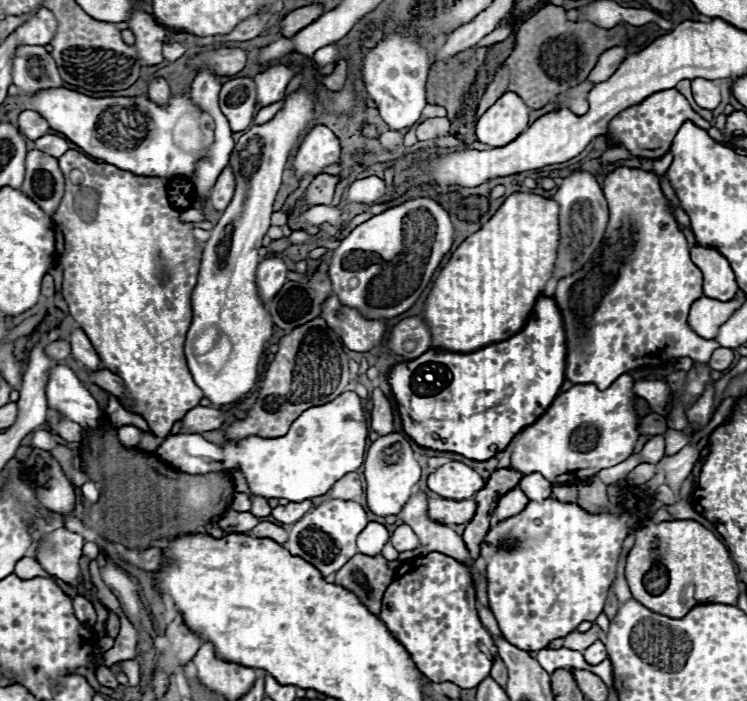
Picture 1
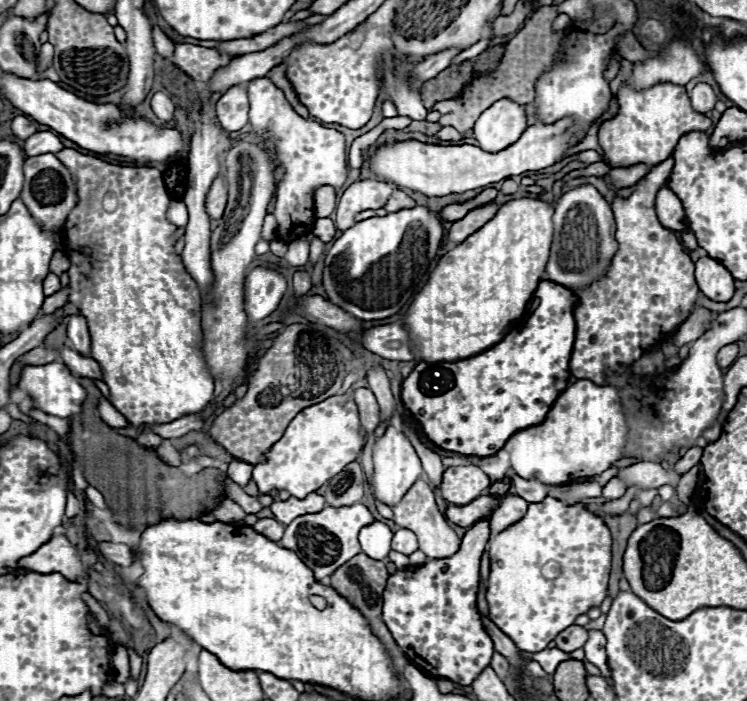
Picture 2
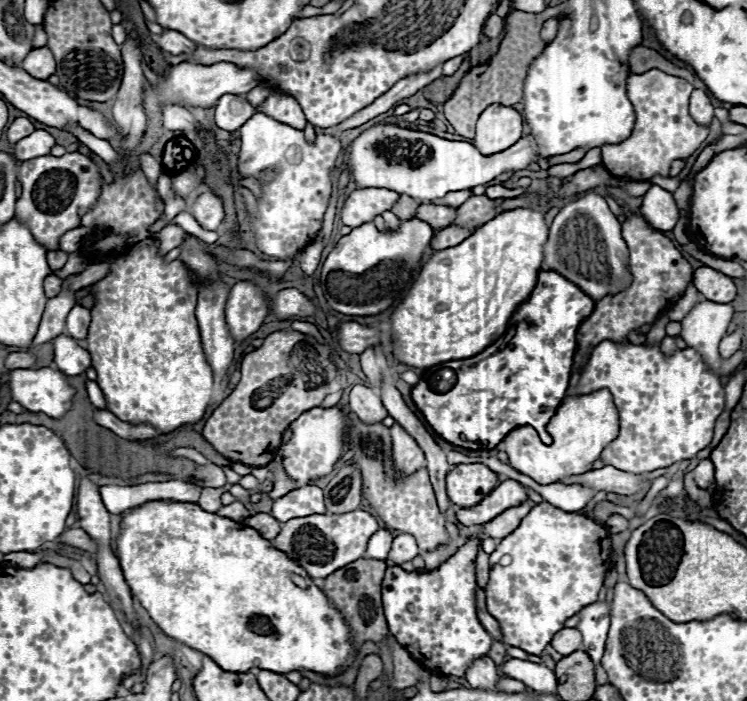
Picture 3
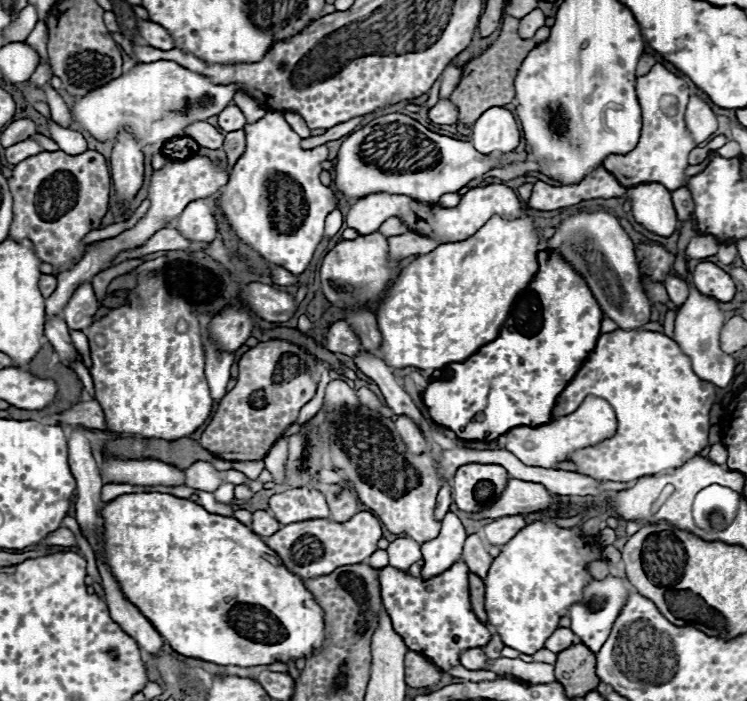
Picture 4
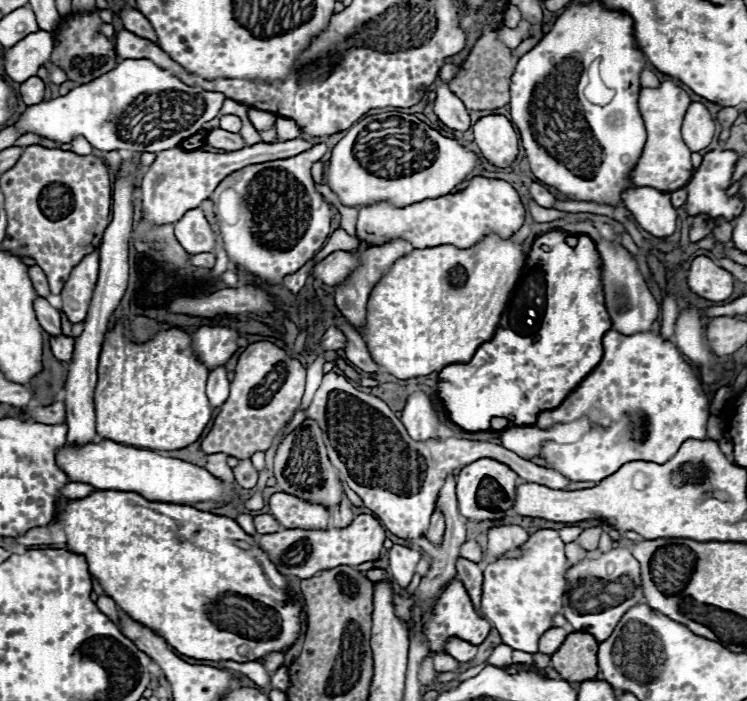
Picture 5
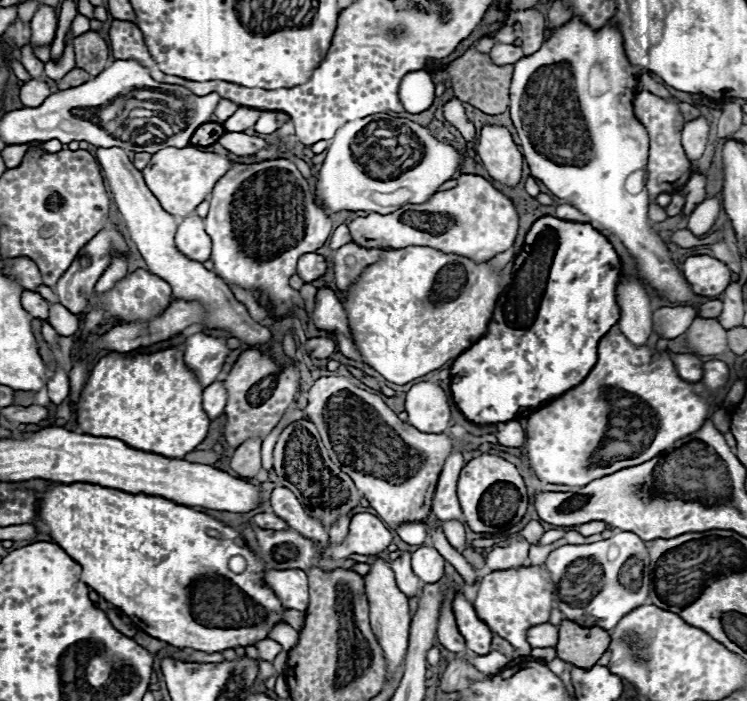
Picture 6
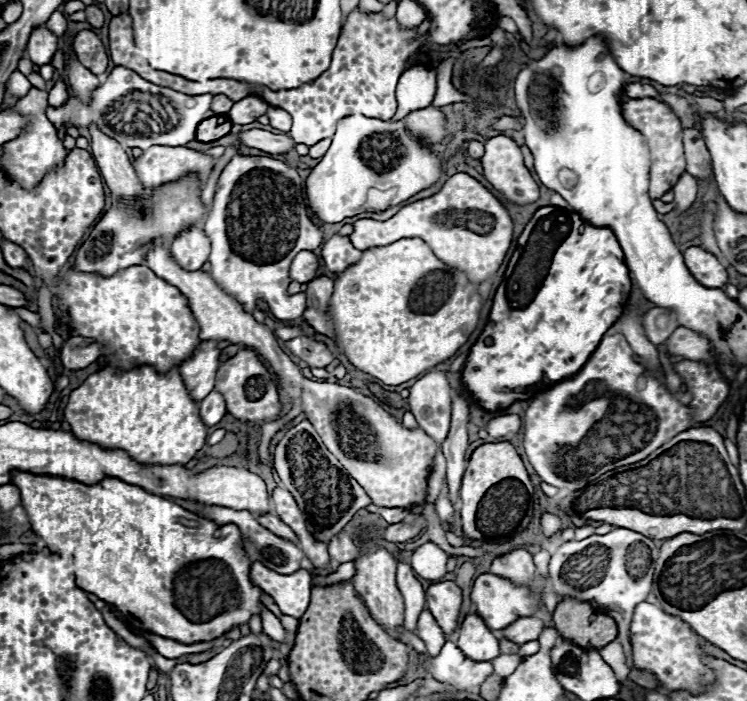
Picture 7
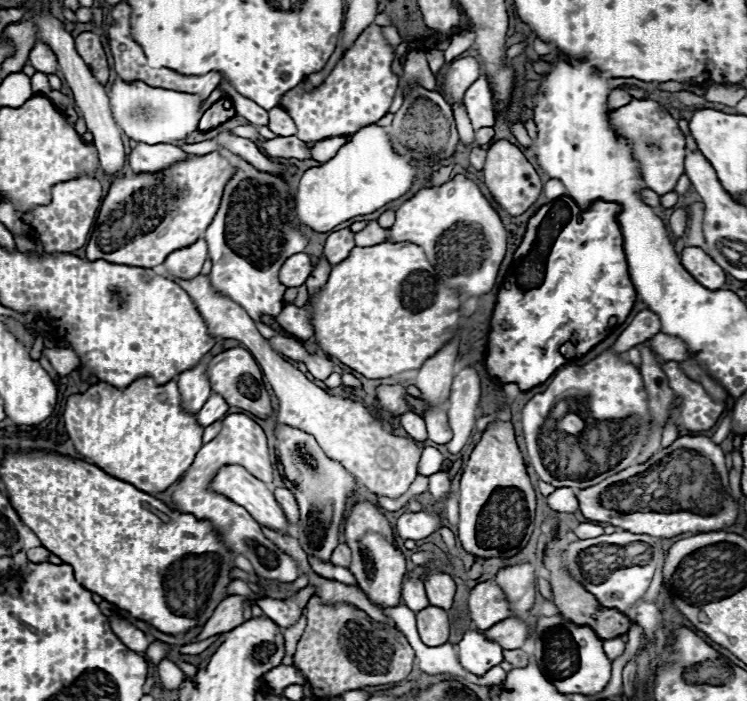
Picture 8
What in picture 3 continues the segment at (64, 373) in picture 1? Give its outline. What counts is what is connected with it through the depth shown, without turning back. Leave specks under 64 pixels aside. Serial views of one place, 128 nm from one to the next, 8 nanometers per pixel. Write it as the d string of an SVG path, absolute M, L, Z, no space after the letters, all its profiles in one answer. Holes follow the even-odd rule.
M18 368L10 372L12 398L30 412L42 412L50 418L62 418L70 406L76 390L66 382L66 376L54 368Z

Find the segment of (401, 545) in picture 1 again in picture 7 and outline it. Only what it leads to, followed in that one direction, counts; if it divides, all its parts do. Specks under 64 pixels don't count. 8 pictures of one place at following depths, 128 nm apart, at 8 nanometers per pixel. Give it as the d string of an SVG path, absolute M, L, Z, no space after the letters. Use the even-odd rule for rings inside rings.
M398 562L396 582L398 582L398 588L400 588L400 592L404 596L404 604L406 604L404 628L406 630L414 630L416 628L416 620L418 620L424 604L426 604L424 588L422 588L420 580L416 578L412 566L406 564L406 562Z

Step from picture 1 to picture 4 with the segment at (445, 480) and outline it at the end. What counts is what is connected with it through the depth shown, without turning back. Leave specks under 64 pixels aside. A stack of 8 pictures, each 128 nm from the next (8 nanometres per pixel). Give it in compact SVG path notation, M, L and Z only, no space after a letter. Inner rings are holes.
M498 464L460 466L452 480L452 496L460 510L476 512L500 496L508 482L508 472Z

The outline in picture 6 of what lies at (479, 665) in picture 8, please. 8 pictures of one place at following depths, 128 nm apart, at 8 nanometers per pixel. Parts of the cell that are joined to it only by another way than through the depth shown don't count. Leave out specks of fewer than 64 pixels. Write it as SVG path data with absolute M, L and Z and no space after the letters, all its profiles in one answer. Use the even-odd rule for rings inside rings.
M458 590L452 600L452 612L454 612L460 634L466 638L468 650L472 650L480 656L488 654L490 642L492 642L492 632L488 630L488 626L484 626L484 622L480 622L480 618L476 618L474 606L466 600L462 590Z

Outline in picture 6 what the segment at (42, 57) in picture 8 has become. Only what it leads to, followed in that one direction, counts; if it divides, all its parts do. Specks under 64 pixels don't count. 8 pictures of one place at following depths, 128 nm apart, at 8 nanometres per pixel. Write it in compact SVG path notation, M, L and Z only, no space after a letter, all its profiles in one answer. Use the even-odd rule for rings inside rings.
M46 4L38 6L36 14L30 20L30 26L32 26L30 44L38 44L38 46L50 44L54 40L54 34L56 34L56 24L58 24L56 12Z

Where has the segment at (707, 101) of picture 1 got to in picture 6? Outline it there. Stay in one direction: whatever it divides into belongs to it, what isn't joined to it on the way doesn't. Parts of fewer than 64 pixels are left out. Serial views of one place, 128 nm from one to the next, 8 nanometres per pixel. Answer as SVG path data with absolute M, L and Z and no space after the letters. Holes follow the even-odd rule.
M698 116L696 120L690 120L684 124L682 146L692 162L696 162L704 154L708 144L708 132L710 132L710 124L704 116Z

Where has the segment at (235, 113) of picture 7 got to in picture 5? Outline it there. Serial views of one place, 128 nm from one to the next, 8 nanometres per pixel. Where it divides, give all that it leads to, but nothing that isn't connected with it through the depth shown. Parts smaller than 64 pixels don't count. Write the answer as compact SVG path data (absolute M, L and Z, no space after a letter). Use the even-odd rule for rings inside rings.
M226 114L226 116L220 116L220 128L222 130L228 130L228 132L240 132L242 128L242 120L234 114Z

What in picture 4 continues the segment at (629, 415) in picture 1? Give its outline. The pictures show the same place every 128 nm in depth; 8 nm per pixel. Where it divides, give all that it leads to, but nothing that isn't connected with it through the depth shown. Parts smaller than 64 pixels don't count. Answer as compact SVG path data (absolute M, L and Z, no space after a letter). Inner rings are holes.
M588 396L572 414L566 414L558 420L552 420L544 426L518 426L508 430L506 434L506 450L512 452L520 462L528 466L540 466L540 468L552 468L556 470L560 462L564 462L564 456L572 456L576 450L586 446L596 446L616 434L616 414L612 406L596 396Z

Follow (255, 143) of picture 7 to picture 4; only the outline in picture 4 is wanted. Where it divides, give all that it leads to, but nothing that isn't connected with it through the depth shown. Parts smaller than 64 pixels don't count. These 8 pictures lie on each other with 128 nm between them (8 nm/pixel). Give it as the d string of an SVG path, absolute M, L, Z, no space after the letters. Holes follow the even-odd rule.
M200 120L200 122L192 122L186 130L186 136L194 138L200 146L204 148L222 148L222 142L224 142L224 134L218 132L214 126L210 126L208 122Z

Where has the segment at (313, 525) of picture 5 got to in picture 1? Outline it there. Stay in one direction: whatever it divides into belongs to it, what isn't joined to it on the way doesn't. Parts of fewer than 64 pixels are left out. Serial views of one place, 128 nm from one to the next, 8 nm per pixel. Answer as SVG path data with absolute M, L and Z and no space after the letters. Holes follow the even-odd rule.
M290 502L288 506L276 506L272 510L272 516L282 524L294 524L310 510L312 510L312 502Z

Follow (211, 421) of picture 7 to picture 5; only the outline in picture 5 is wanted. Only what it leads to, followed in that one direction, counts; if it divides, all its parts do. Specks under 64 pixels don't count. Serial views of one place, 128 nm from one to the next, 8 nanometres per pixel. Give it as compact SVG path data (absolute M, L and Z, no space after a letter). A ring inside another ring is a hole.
M220 366L220 368L214 368L210 370L208 374L208 384L206 384L206 394L210 398L210 404L214 408L222 406L228 398L228 376L226 376L226 368Z

